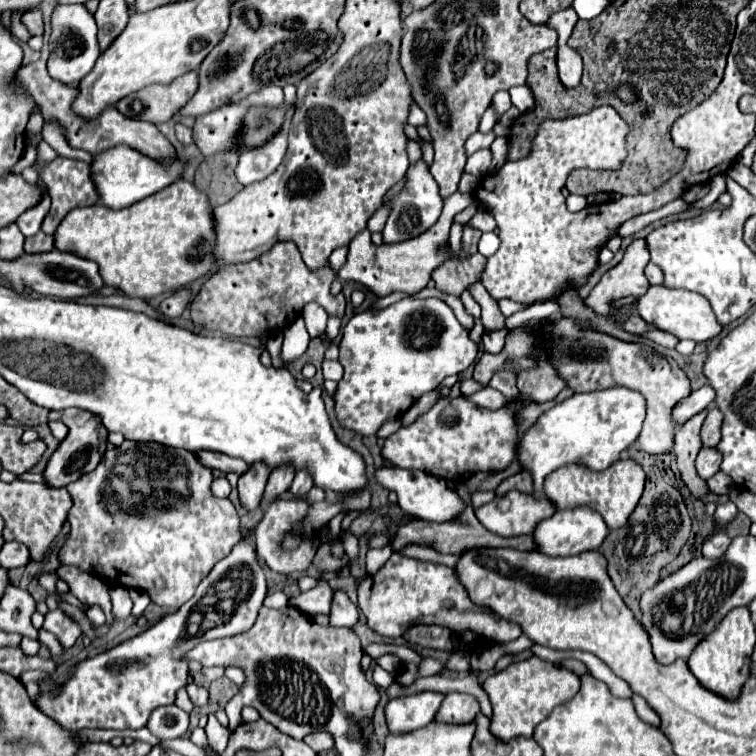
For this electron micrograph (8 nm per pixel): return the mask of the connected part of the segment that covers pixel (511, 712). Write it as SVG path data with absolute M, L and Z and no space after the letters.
M531 656L523 662L513 662L505 670L495 672L483 684L493 706L491 732L495 738L509 742L515 736L531 738L539 722L543 722L557 704L571 700L579 692L579 676L567 668L545 662L539 656Z

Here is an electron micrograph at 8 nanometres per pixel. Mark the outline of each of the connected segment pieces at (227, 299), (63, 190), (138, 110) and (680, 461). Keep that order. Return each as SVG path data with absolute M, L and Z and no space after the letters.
M283 240L251 262L219 268L191 302L191 322L203 324L207 330L219 330L231 338L259 338L263 336L263 330L285 330L309 302L317 302L327 308L331 316L341 318L345 312L345 298L343 292L331 296L333 278L335 272L329 264L309 270L299 254L299 248L291 240Z
M57 156L39 172L39 178L47 184L47 192L51 196L51 210L49 210L47 218L43 220L43 226L41 226L41 230L45 234L53 234L57 230L57 226L61 224L61 220L67 216L67 212L73 210L75 206L93 206L99 202L99 194L97 194L95 182L91 178L91 166L81 162L81 160Z
M187 72L169 84L151 84L117 102L117 110L127 118L139 118L153 124L171 120L197 92L199 74Z
M703 410L695 418L687 420L675 432L675 446L673 446L677 466L679 466L679 472L681 472L681 480L687 484L693 498L697 498L697 500L703 500L703 496L709 492L707 482L695 470L695 458L697 458L701 446L703 446L699 430L701 430L701 424L705 420L705 414L707 414L707 410Z

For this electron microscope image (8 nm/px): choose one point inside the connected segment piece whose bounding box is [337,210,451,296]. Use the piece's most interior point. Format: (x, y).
(407, 266)

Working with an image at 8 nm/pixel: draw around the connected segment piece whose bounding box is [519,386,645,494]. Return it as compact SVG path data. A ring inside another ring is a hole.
M605 388L587 394L573 394L549 412L541 414L537 424L523 436L519 446L519 460L525 470L531 470L535 480L535 494L541 494L543 480L559 466L581 462L591 470L605 470L619 454L629 448L645 420L645 398L631 388Z

